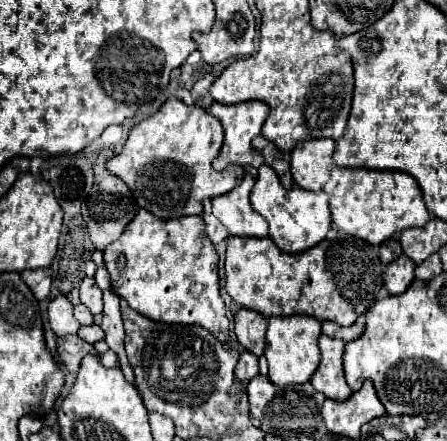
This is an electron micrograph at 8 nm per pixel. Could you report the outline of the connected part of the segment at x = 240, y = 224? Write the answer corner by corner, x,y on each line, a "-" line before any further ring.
247,173
233,191
213,199
213,215
229,229
231,235
267,237
265,217
257,215
257,211
253,211
249,201
253,185
255,179

